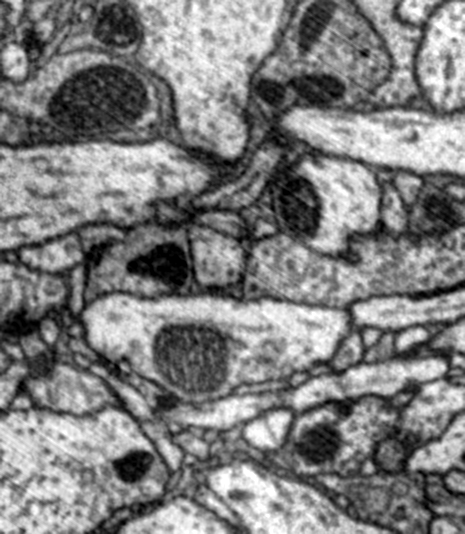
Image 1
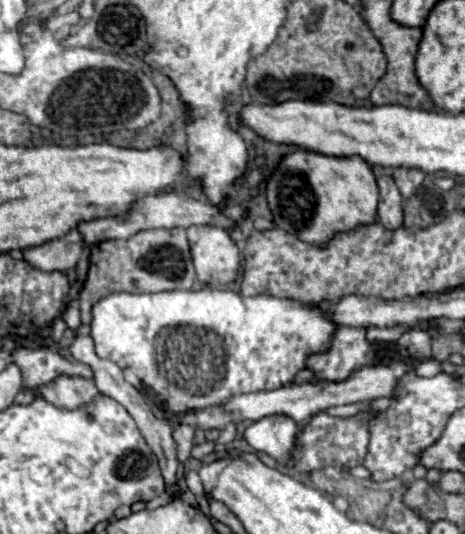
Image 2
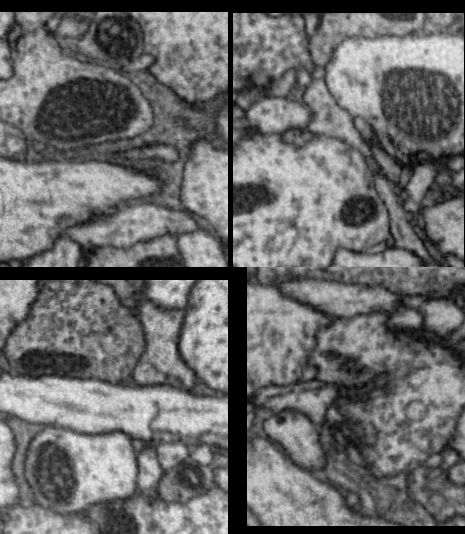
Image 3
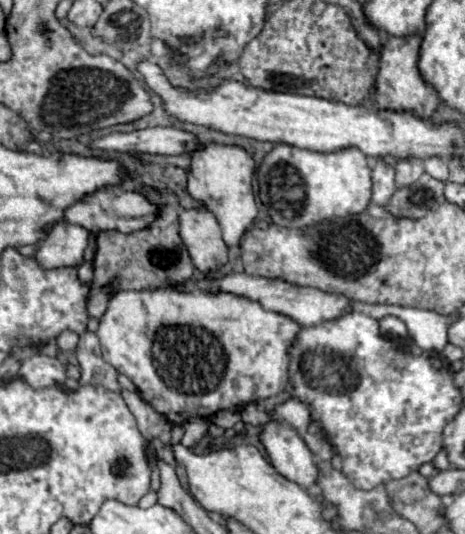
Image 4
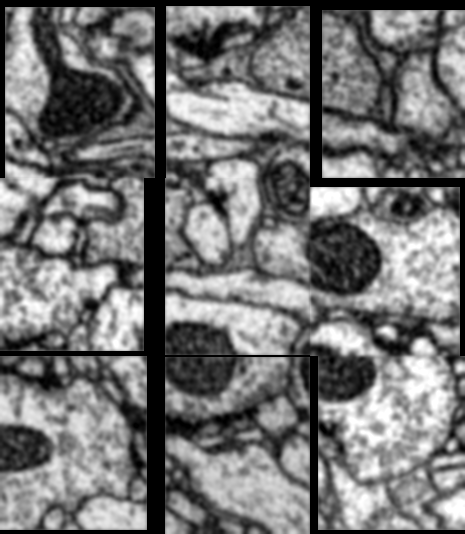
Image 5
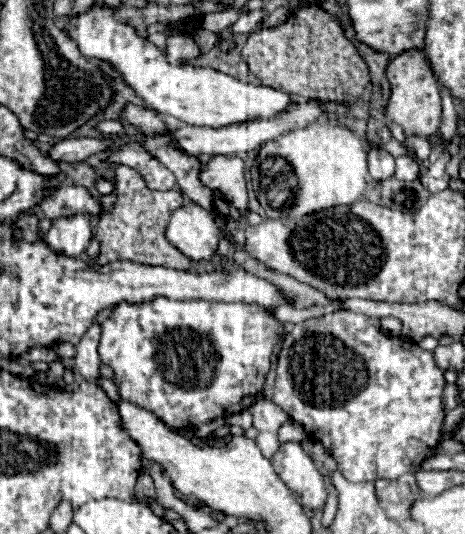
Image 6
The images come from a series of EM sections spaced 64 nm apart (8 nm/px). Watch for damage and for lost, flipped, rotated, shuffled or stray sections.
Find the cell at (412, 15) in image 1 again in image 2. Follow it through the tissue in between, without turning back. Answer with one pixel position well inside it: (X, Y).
(411, 6)

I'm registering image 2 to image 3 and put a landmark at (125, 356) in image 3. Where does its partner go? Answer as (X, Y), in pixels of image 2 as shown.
(362, 77)

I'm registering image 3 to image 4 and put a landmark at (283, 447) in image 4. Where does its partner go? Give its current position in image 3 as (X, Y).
(297, 438)

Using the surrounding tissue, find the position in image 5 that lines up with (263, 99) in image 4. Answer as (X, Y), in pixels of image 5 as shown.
(274, 105)

